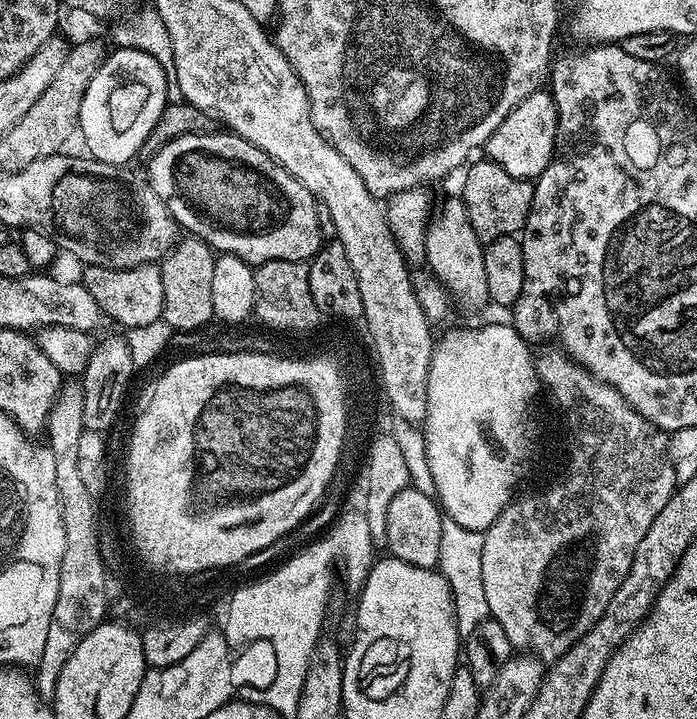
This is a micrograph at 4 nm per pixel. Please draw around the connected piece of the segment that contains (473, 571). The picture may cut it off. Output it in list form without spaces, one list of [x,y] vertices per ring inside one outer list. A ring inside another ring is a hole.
[[[444,517],[437,569],[451,592],[452,605],[455,607],[456,629],[459,630],[462,638],[472,634],[474,627],[490,618],[489,602],[482,583],[483,541],[483,533],[468,530],[464,526],[459,526],[453,519]]]

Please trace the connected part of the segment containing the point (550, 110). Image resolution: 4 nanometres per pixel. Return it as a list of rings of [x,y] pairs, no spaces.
[[[541,90],[530,94],[490,134],[490,138],[482,149],[483,155],[492,160],[506,174],[514,174],[514,178],[535,181],[537,176],[546,170],[546,166],[552,161],[552,151],[556,145],[556,103],[552,101],[551,91]]]

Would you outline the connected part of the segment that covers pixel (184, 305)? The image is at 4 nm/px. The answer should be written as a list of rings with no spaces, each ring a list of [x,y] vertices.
[[[191,234],[183,238],[177,239],[164,259],[159,261],[162,274],[162,320],[169,324],[169,329],[178,332],[194,330],[203,324],[211,324],[214,320],[212,279],[216,256],[205,240]]]

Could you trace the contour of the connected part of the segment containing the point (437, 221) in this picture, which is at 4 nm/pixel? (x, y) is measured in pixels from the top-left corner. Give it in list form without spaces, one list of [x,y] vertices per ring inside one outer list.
[[[463,199],[439,201],[433,211],[424,235],[424,260],[428,268],[450,292],[464,304],[480,308],[489,303],[486,290],[485,245],[481,244],[474,226],[470,226],[470,214],[466,214]]]

